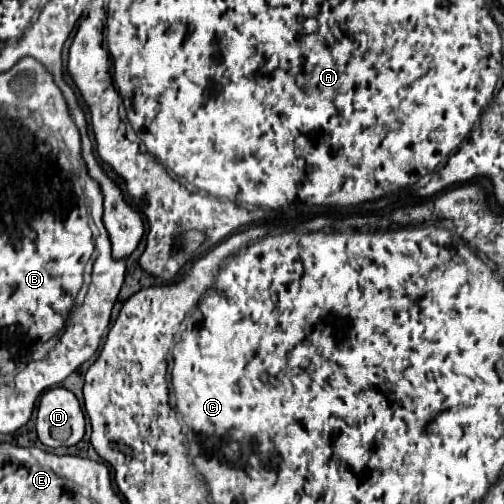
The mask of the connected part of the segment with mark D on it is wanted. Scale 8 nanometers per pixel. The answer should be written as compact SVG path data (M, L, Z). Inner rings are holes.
M64 387L44 391L38 403L36 431L46 447L72 447L84 437L84 413L76 395Z

